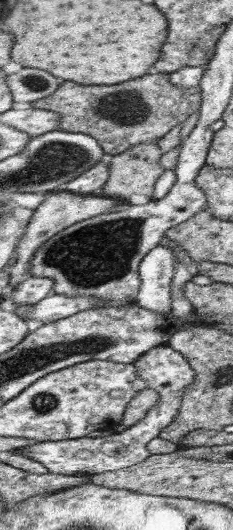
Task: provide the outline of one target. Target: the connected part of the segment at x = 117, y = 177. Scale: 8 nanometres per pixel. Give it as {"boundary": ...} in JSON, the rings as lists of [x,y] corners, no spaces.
{"boundary":[[[154,143],[135,144],[124,152],[109,156],[108,177],[101,186],[102,196],[122,199],[125,206],[132,194],[151,198],[154,183],[164,172],[158,162],[162,154]]]}

